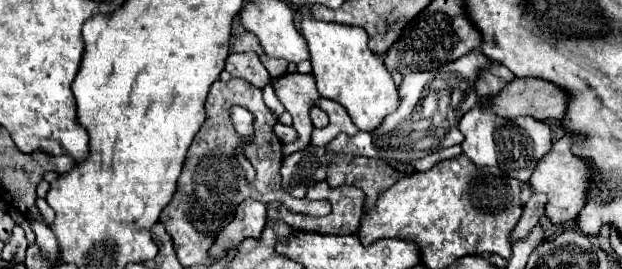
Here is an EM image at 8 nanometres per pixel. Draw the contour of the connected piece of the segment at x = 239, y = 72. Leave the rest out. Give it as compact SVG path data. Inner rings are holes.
M256 52L230 54L230 58L226 60L226 70L232 76L250 82L256 88L264 88L270 82L270 74L268 74L268 70L264 70Z

